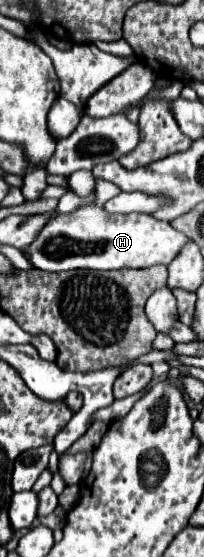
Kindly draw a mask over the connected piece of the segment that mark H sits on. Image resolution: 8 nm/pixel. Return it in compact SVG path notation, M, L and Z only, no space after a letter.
M104 180L96 182L96 200L88 206L80 206L70 214L54 214L38 232L34 242L20 252L32 262L34 268L46 272L62 272L62 270L122 270L122 268L150 268L156 264L168 266L186 246L188 238L182 232L176 232L168 222L160 222L148 214L110 214L104 210L104 202L116 196L120 190Z

